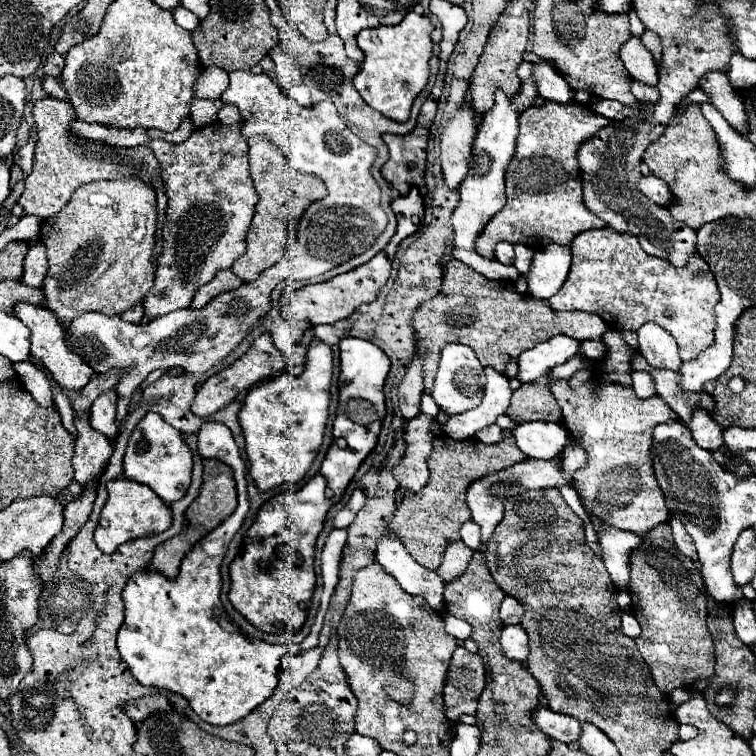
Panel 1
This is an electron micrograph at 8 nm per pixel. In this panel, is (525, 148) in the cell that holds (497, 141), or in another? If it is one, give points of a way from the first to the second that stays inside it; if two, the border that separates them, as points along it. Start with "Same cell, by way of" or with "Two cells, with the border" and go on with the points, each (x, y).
Two cells, with the border (490, 222), (504, 208), (507, 202), (505, 173), (515, 152), (516, 140), (519, 134), (520, 114), (526, 108), (534, 105)

